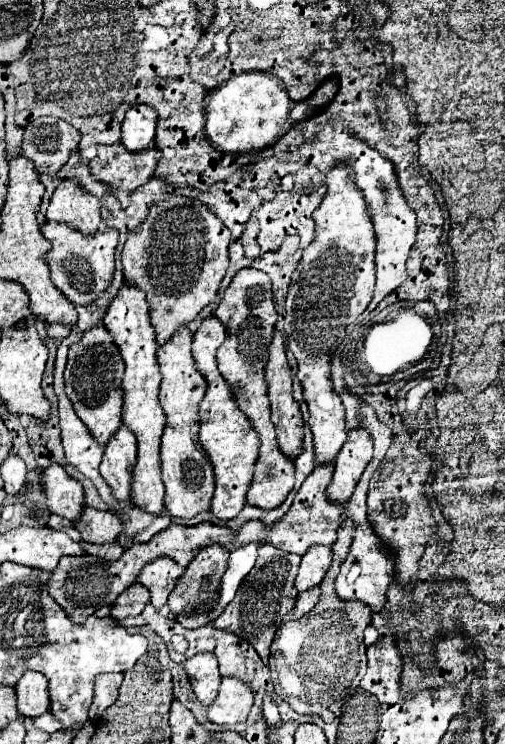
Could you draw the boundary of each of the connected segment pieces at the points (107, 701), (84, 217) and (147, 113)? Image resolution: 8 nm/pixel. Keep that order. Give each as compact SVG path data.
M103 673L103 675L99 675L99 679L95 679L95 699L89 707L91 721L99 719L101 713L115 703L121 681L123 681L121 673Z
M61 181L49 201L47 221L67 223L83 233L95 233L101 223L101 203L79 181Z
M135 105L127 111L121 127L121 143L131 151L141 151L153 145L157 127L157 111L147 105Z

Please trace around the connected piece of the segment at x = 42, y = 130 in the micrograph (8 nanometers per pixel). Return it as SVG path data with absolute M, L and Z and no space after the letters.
M57 117L35 119L25 127L21 153L31 159L37 173L55 175L77 149L81 133Z

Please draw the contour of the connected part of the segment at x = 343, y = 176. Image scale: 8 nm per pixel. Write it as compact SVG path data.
M337 163L325 177L327 193L313 211L315 239L303 251L285 301L285 333L287 347L299 365L299 381L303 385L303 401L309 407L309 427L315 439L315 461L333 461L341 451L345 429L345 407L333 391L329 363L335 349L345 339L347 327L367 309L375 287L375 229L367 213L363 191L355 183L349 165Z

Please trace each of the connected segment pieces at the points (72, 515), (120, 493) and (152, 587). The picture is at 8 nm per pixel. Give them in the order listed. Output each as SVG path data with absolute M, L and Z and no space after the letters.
M53 463L49 469L43 471L41 481L47 493L47 505L53 513L77 521L85 509L85 491L81 483L65 473L65 469Z
M121 425L119 431L115 431L115 435L111 435L111 439L107 441L103 461L99 467L101 477L107 481L107 485L113 489L119 501L129 499L135 453L137 453L135 435L133 431L129 431L129 427Z
M167 557L155 559L143 567L137 581L149 589L151 605L155 607L155 611L159 611L167 603L167 597L173 591L177 579L183 575L183 571L185 567L179 567L173 559Z

